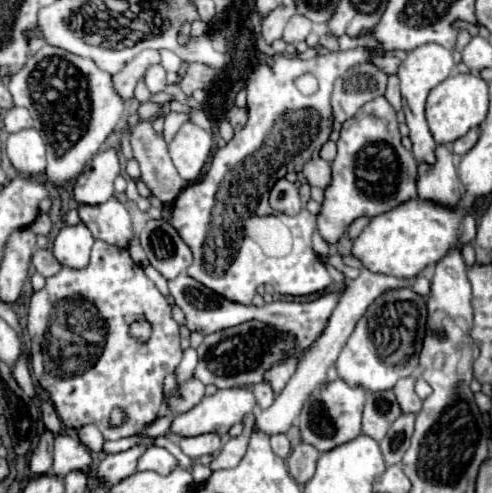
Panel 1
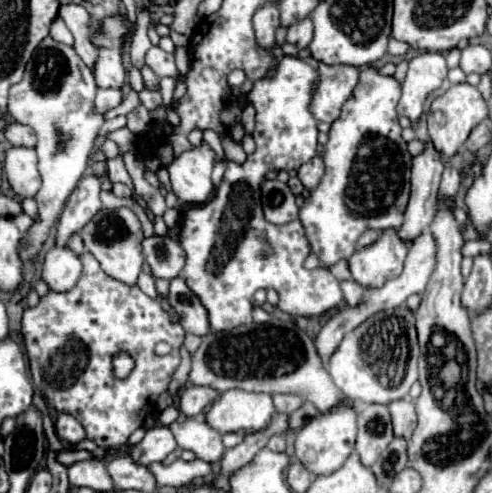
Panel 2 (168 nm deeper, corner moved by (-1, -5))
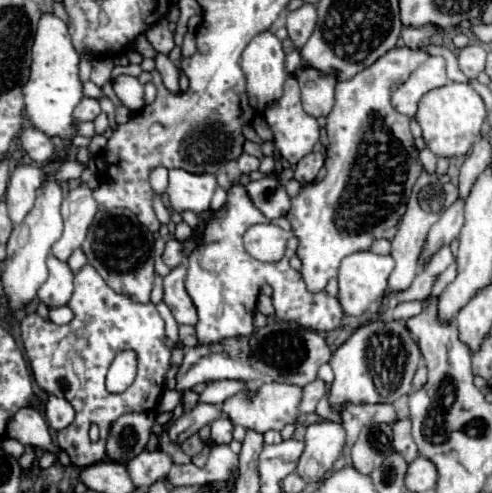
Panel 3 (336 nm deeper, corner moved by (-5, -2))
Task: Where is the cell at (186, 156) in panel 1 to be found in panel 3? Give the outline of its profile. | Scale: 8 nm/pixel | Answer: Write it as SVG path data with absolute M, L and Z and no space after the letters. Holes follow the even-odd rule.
M169 170L167 194L171 206L177 212L193 210L195 214L201 214L209 210L215 186L217 180L213 174L191 174L187 170Z

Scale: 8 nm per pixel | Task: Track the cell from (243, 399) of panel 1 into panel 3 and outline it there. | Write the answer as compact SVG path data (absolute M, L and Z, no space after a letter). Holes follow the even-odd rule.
M271 382L261 384L251 390L243 390L243 394L231 396L227 402L221 404L221 412L229 416L229 420L235 426L243 426L247 430L259 430L259 434L265 434L267 430L283 430L285 424L299 418L299 406L301 402L301 388L283 384L283 382Z

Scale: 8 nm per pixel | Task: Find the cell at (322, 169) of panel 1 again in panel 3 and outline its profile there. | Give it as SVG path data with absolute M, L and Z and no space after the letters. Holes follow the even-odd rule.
M323 152L307 154L303 160L299 160L299 164L295 168L295 180L301 182L301 184L315 180L315 176L321 170L323 162L325 162L325 154Z

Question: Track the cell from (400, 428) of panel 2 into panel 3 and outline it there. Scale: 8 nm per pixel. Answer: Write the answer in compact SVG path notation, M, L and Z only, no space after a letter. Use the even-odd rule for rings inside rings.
M399 418L393 424L393 448L405 456L407 462L413 462L417 454L417 446L411 438L411 422L409 418Z

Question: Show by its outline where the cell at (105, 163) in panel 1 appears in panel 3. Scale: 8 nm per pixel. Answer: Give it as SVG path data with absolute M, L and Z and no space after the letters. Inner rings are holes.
M85 184L73 188L63 200L61 214L65 220L63 236L53 244L51 252L59 260L67 260L75 248L79 248L85 240L87 228L97 214L97 202L93 198L93 190Z

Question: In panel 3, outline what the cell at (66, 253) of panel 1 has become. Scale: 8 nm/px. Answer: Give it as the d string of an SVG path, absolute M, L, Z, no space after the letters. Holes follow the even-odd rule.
M53 254L47 256L49 276L39 288L39 300L47 306L63 306L73 294L73 274L67 262L59 262Z

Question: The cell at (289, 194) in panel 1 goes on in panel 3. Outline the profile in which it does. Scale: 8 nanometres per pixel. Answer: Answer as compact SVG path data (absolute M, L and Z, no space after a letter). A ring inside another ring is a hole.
M263 176L259 180L251 180L247 184L247 192L253 200L253 204L269 218L281 218L291 210L291 198L285 190L285 186L273 178L273 176Z

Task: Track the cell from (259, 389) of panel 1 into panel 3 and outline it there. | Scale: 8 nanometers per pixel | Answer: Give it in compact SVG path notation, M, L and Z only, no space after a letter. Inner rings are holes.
M315 380L311 384L307 384L303 388L303 398L301 398L301 404L299 404L299 410L301 414L311 414L315 412L315 406L317 402L321 400L321 396L325 394L325 384L321 380Z

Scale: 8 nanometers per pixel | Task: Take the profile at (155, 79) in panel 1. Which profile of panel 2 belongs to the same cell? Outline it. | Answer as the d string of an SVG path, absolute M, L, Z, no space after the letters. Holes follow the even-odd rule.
M153 45L147 55L145 55L145 63L159 75L159 77L175 77L177 75L177 67L175 67L175 59L173 53L165 53L161 47Z

